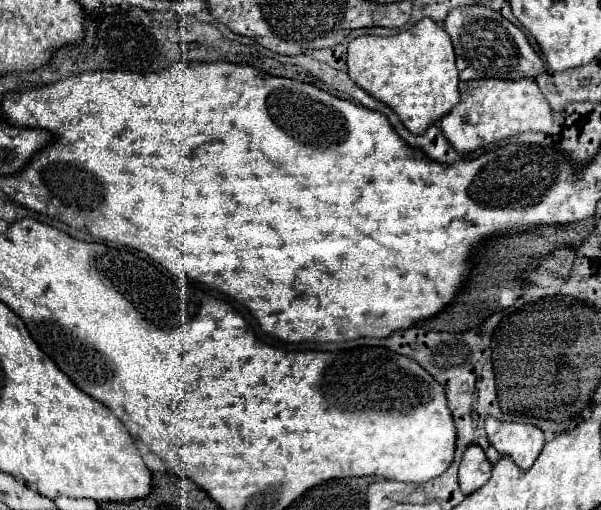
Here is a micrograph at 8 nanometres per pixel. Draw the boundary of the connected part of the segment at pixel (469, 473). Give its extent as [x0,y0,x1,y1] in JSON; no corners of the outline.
[459,444,491,494]

